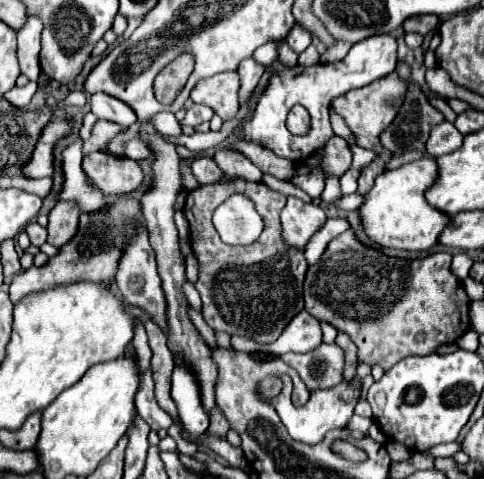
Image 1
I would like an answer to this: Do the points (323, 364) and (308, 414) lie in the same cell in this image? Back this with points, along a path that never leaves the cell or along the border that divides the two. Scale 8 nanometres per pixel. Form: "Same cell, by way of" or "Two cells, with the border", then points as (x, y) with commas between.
Two cells, with the border (310, 391), (333, 388), (334, 386), (336, 386), (336, 384), (342, 383), (343, 379)

